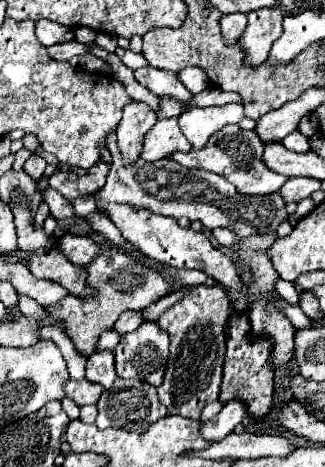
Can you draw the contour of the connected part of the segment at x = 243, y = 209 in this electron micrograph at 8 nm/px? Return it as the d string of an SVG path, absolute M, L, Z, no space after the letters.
M121 156L113 158L111 170L107 174L105 186L99 192L81 196L77 200L69 200L73 206L75 218L85 218L89 214L101 214L99 204L115 202L129 204L133 208L145 208L147 212L155 212L161 216L171 216L175 220L189 218L191 222L199 220L207 230L217 226L233 230L237 236L245 238L251 234L267 234L275 232L277 226L287 220L285 202L281 196L241 196L233 184L229 184L223 176L205 172L205 170L187 170L171 158L163 158L157 162L137 160L133 166L125 168Z

